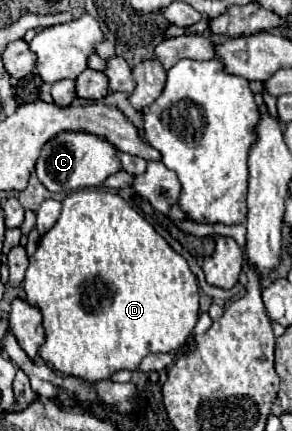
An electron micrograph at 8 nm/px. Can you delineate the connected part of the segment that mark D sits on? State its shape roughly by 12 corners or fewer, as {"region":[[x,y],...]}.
{"region":[[77,191],[29,259],[39,355],[99,383],[175,353],[187,261]]}

